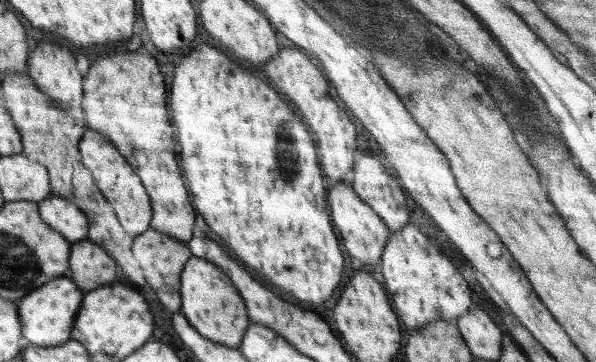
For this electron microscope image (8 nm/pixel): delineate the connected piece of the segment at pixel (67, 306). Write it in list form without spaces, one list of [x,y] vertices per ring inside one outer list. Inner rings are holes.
[[[68,275],[51,280],[45,286],[31,292],[17,302],[18,314],[22,322],[23,336],[31,345],[60,345],[73,338],[74,324],[81,310],[85,294]]]

